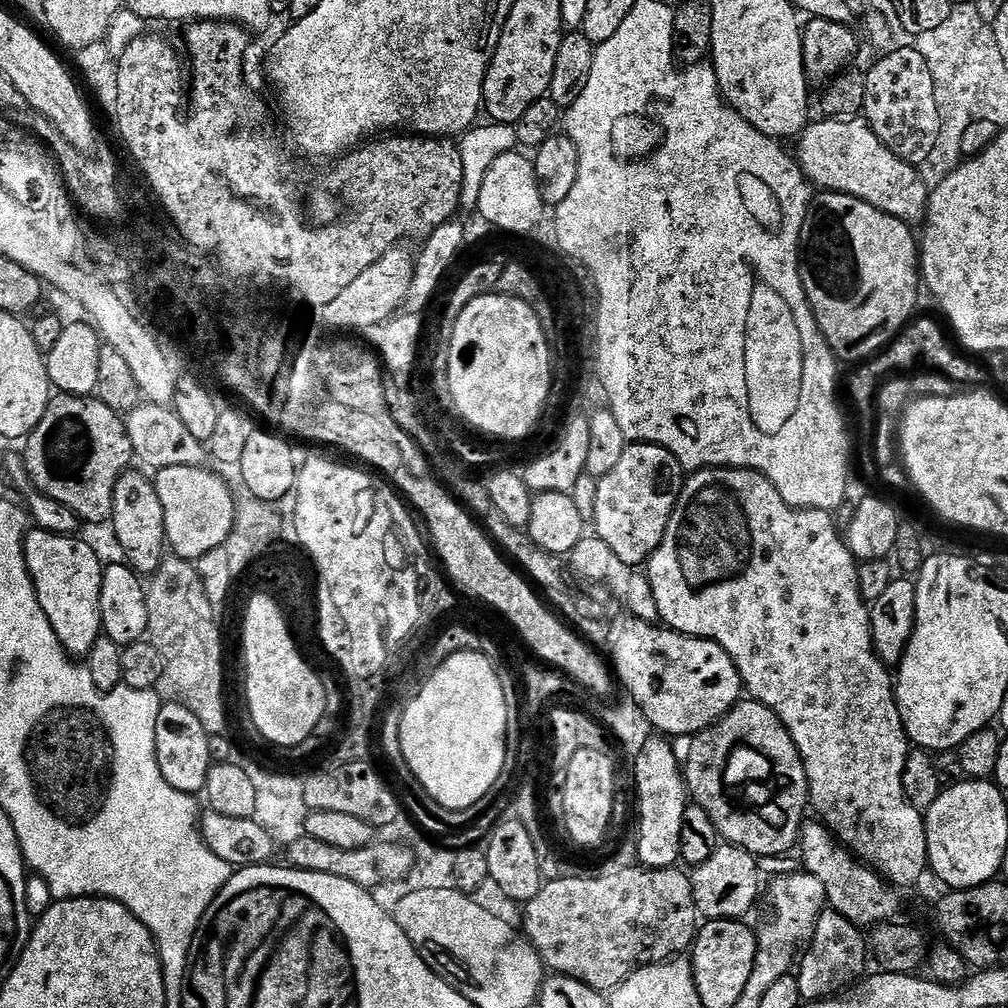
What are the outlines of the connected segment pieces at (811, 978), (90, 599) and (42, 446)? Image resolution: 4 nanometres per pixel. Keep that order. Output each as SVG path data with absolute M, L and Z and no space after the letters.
M825 910L820 913L812 935L812 943L799 957L798 971L795 973L800 987L801 1001L827 1000L843 993L849 986L857 983L856 975L863 970L864 959L869 959L870 956L865 933L863 936L860 932L863 931L857 925L851 924L841 912Z
M32 530L24 537L24 557L38 594L38 602L54 626L54 634L73 658L87 657L94 642L101 639L100 595L104 568L96 552L75 535L59 536L53 532Z
M56 394L25 444L22 459L29 481L43 495L69 508L81 521L100 524L111 517L118 478L134 460L121 413L88 394Z

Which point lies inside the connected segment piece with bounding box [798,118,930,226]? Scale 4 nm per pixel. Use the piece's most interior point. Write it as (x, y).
(843, 155)

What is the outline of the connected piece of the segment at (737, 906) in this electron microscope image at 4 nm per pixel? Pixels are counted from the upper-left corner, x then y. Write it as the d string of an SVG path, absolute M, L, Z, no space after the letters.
M727 842L710 854L706 862L691 869L692 893L697 913L705 921L740 920L756 904L760 896L760 868L757 857L745 848Z

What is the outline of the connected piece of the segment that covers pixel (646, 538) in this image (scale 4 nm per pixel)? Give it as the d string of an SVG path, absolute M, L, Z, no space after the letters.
M629 443L622 459L610 474L599 477L597 486L597 502L594 503L594 532L614 550L617 561L624 564L643 565L649 556L654 555L658 546L664 541L666 526L674 514L674 506L684 488L686 473L678 458L670 454L670 450L659 448L657 444Z

